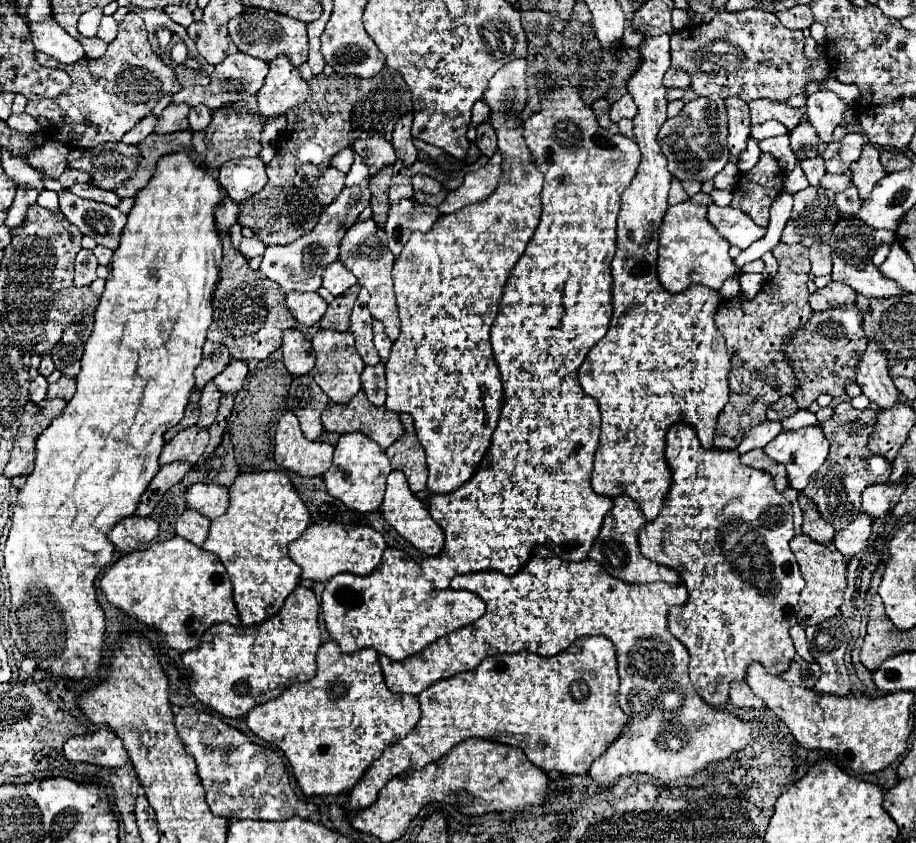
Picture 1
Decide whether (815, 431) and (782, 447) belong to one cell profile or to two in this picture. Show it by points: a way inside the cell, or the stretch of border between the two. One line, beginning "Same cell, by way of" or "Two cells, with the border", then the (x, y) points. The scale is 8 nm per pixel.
Same cell, by way of (804, 444)

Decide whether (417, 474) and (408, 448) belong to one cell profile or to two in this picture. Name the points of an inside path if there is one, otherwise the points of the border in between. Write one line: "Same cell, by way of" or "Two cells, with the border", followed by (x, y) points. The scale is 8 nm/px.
Same cell, by way of (418, 461)

